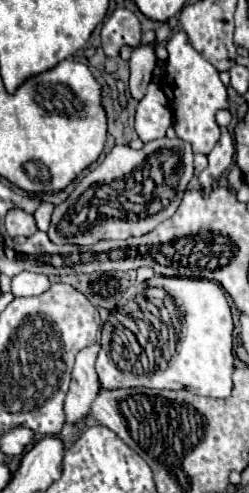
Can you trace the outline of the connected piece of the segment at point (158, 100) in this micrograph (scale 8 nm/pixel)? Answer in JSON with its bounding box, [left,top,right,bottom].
[135,82,171,142]

